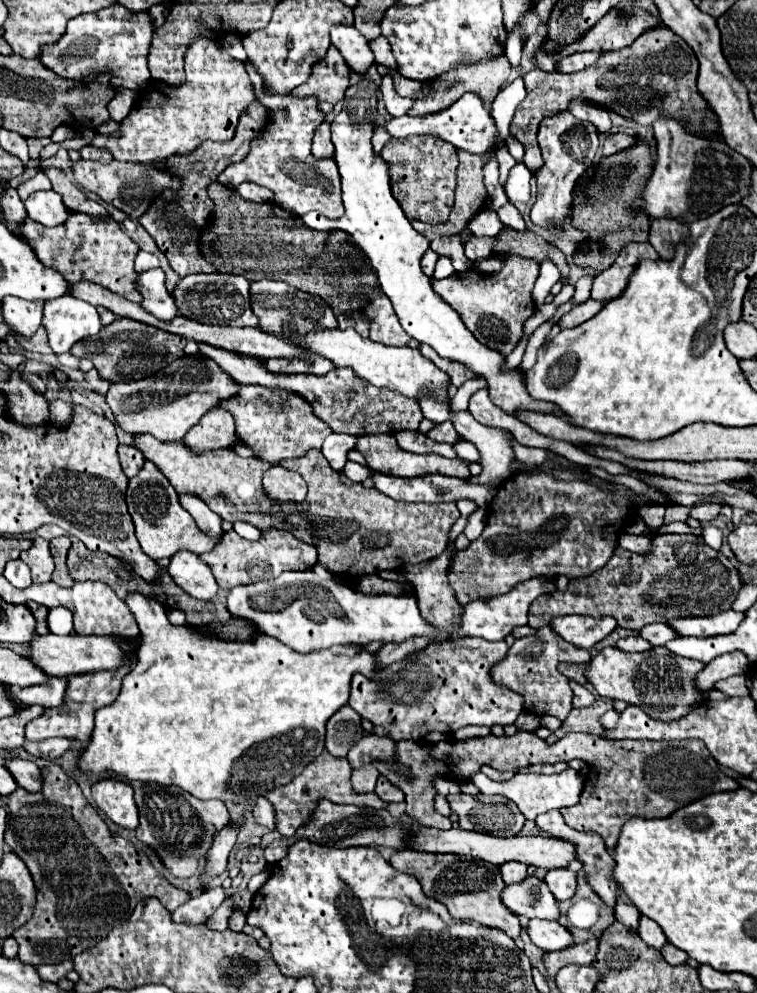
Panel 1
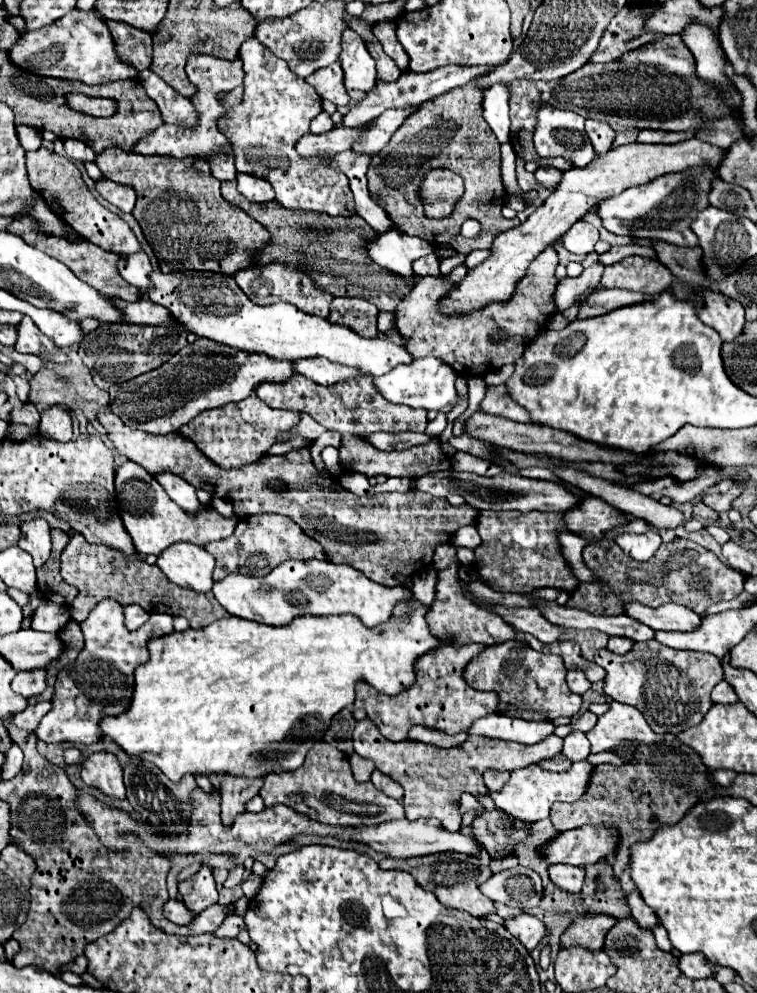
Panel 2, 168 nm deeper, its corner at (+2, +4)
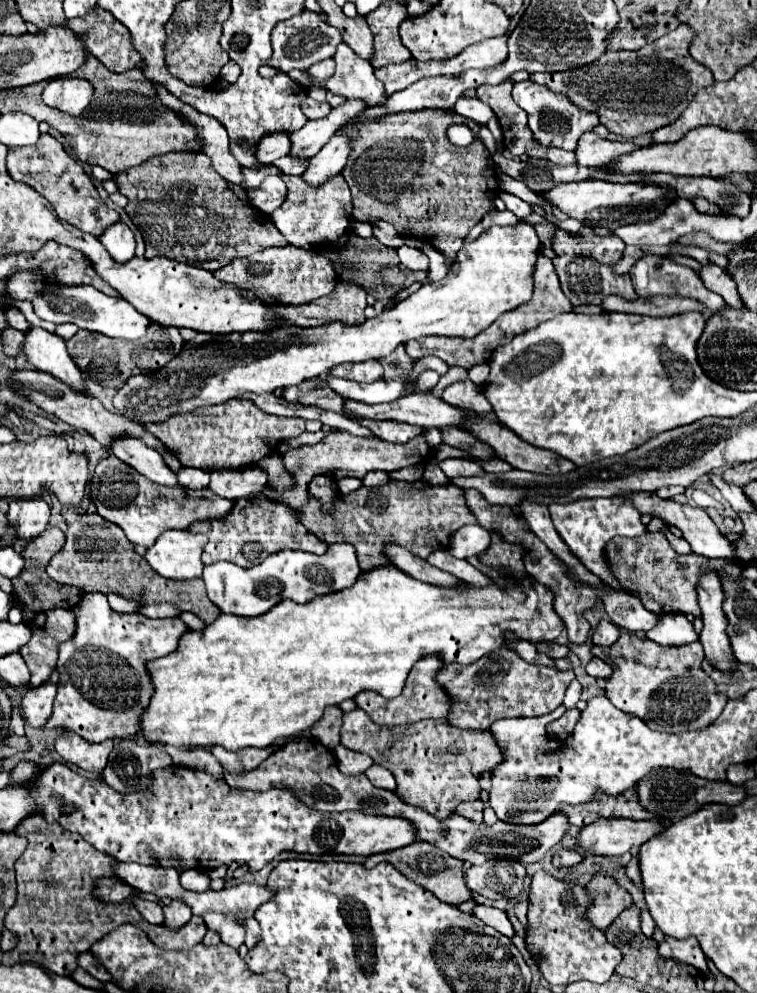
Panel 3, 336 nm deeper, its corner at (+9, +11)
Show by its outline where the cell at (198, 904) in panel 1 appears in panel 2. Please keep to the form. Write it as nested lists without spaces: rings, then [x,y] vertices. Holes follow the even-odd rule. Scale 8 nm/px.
[[[174,899],[164,905],[164,917],[176,925],[188,925],[194,915],[188,915],[188,911],[184,911],[184,905]]]

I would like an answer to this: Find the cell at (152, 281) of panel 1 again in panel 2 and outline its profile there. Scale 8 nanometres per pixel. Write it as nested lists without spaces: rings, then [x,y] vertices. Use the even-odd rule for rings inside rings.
[[[144,251],[120,257],[118,271],[124,281],[138,287],[140,291],[146,291],[148,287],[152,287],[152,283],[148,283],[148,275],[152,273],[152,265],[150,265],[150,259]]]

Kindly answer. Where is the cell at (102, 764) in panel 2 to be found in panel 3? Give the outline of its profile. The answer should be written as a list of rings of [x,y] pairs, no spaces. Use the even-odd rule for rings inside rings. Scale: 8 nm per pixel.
[[[65,732],[55,740],[55,750],[65,762],[75,764],[81,770],[101,774],[105,770],[109,752],[113,750],[113,740],[91,744],[73,732]]]

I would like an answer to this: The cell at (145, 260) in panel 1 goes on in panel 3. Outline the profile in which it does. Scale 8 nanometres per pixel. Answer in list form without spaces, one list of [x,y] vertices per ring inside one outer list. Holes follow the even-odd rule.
[[[41,134],[37,144],[9,148],[7,170],[15,180],[35,188],[43,198],[47,198],[63,222],[69,222],[71,226],[89,232],[95,238],[99,238],[101,232],[113,224],[113,220],[119,220],[119,214],[101,202],[89,174],[63,150],[61,142],[57,142],[51,134]]]

